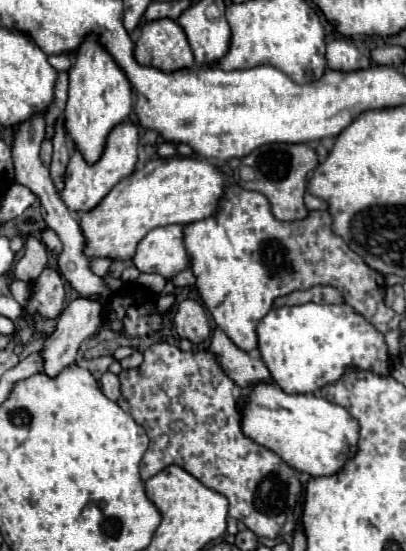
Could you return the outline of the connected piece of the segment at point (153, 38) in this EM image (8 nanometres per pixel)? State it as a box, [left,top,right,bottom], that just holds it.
[135,18,195,72]

